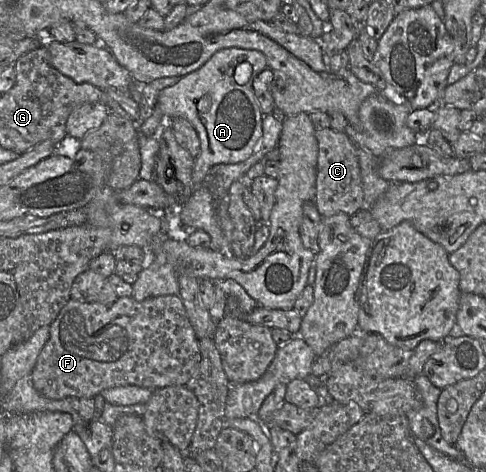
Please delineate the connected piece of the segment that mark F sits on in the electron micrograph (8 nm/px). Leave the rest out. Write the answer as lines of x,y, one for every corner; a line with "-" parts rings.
164,295
136,301
118,297
112,304
87,303
70,299
49,325
50,335
32,372
33,387
51,400
92,397
105,389
135,385
156,390
185,385
196,373
201,353
198,338
179,295

